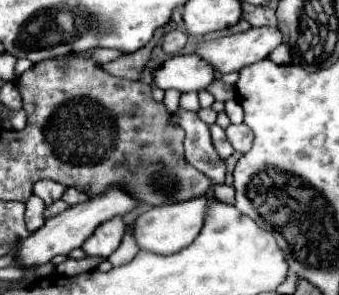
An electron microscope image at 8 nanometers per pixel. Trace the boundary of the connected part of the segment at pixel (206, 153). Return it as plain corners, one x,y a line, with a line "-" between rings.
177,110
179,126
185,130
185,158
191,166
195,166
199,172
203,172
213,184
225,182
225,160
217,154
211,142
209,126
201,122
195,112
189,110

